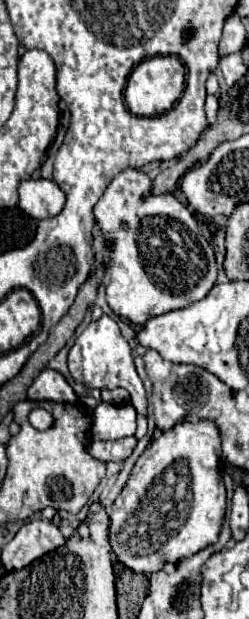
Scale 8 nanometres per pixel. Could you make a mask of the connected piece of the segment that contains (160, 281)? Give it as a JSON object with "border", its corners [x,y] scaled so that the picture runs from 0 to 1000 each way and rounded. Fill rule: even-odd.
{"border":[[[554,271],[490,275],[426,304],[394,330],[378,333],[386,362],[418,381],[418,394],[442,407],[434,420],[434,462],[426,485],[458,507],[482,514],[578,527],[594,514],[667,507],[683,501],[755,498],[763,491],[811,485],[867,456],[867,420],[859,401],[819,381],[803,359],[771,349],[771,342],[723,330],[691,313],[610,313],[610,291]]]}

